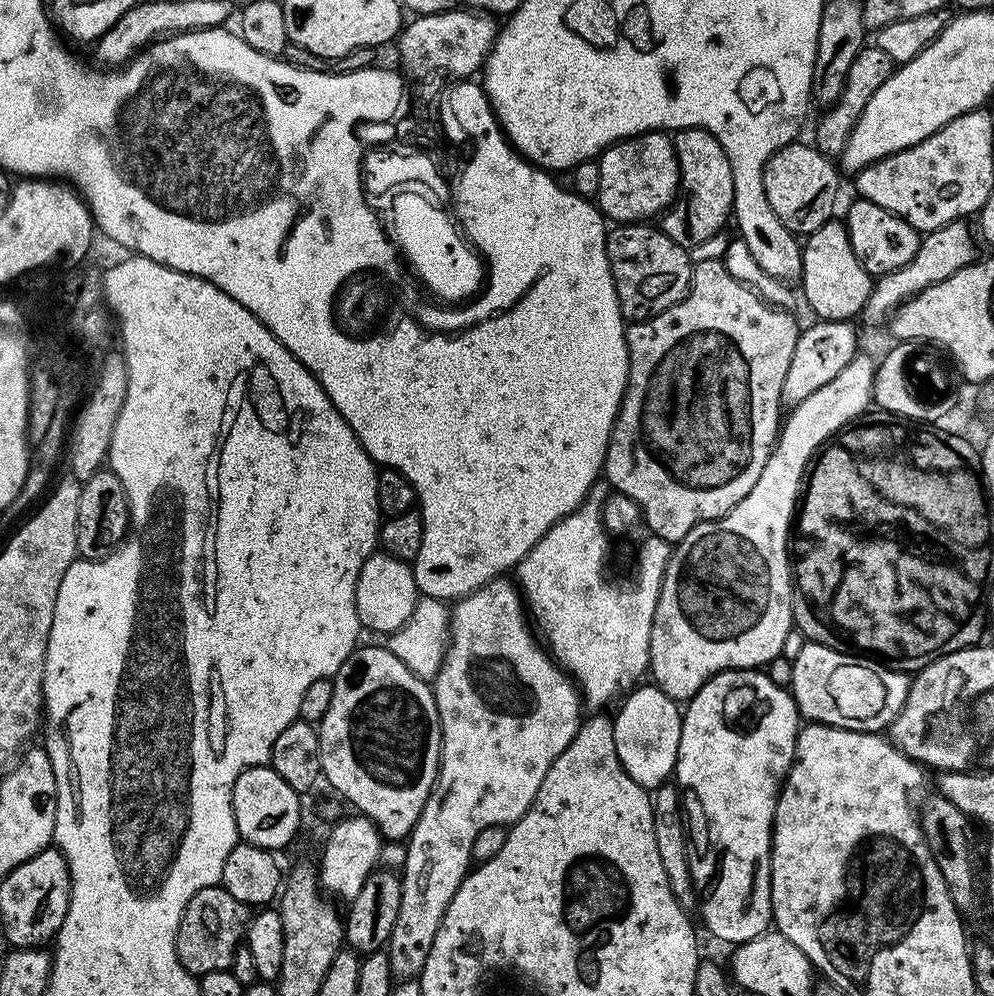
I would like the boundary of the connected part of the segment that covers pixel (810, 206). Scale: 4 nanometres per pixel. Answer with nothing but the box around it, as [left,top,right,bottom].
[764,143,841,238]

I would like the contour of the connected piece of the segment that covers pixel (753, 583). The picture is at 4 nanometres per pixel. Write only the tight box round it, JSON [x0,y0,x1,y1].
[648,354,877,702]

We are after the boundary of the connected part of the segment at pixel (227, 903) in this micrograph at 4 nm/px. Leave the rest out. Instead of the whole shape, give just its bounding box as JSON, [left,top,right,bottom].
[176,886,249,978]

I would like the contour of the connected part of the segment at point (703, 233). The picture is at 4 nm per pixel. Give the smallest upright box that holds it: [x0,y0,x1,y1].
[658,128,734,250]

